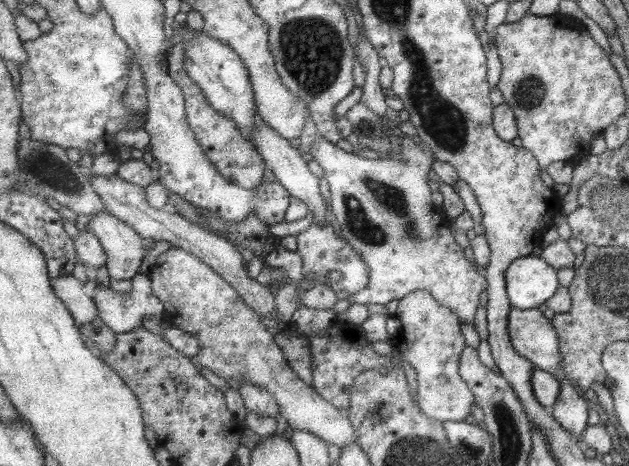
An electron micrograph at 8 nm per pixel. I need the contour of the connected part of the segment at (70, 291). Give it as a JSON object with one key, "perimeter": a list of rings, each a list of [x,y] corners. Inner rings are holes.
{"perimeter":[[[72,274],[58,276],[52,282],[55,296],[71,310],[77,324],[94,320],[98,316],[95,302],[87,290],[87,285],[74,278]]]}

